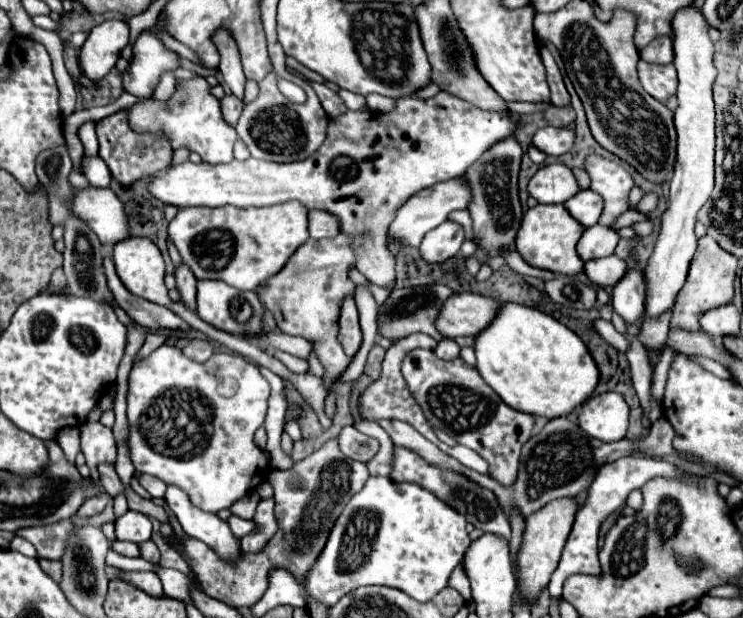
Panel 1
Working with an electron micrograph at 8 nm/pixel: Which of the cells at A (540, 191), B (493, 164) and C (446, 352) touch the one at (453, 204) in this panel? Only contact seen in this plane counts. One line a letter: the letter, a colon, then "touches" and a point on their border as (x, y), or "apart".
A: apart
B: touches (471, 190)
C: apart

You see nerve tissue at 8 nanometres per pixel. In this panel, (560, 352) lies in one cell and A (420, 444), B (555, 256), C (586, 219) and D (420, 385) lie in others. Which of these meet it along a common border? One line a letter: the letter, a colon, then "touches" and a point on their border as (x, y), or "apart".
A: touches (557, 417)
B: apart
C: apart
D: touches (500, 396)

